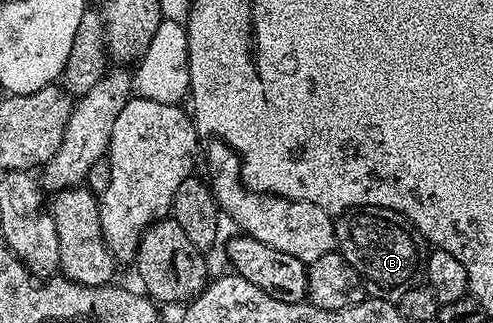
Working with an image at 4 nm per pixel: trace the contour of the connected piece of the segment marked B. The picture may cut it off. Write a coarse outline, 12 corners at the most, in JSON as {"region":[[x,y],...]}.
{"region":[[350,208],[337,253],[369,297],[423,277],[424,239],[393,208]]}

